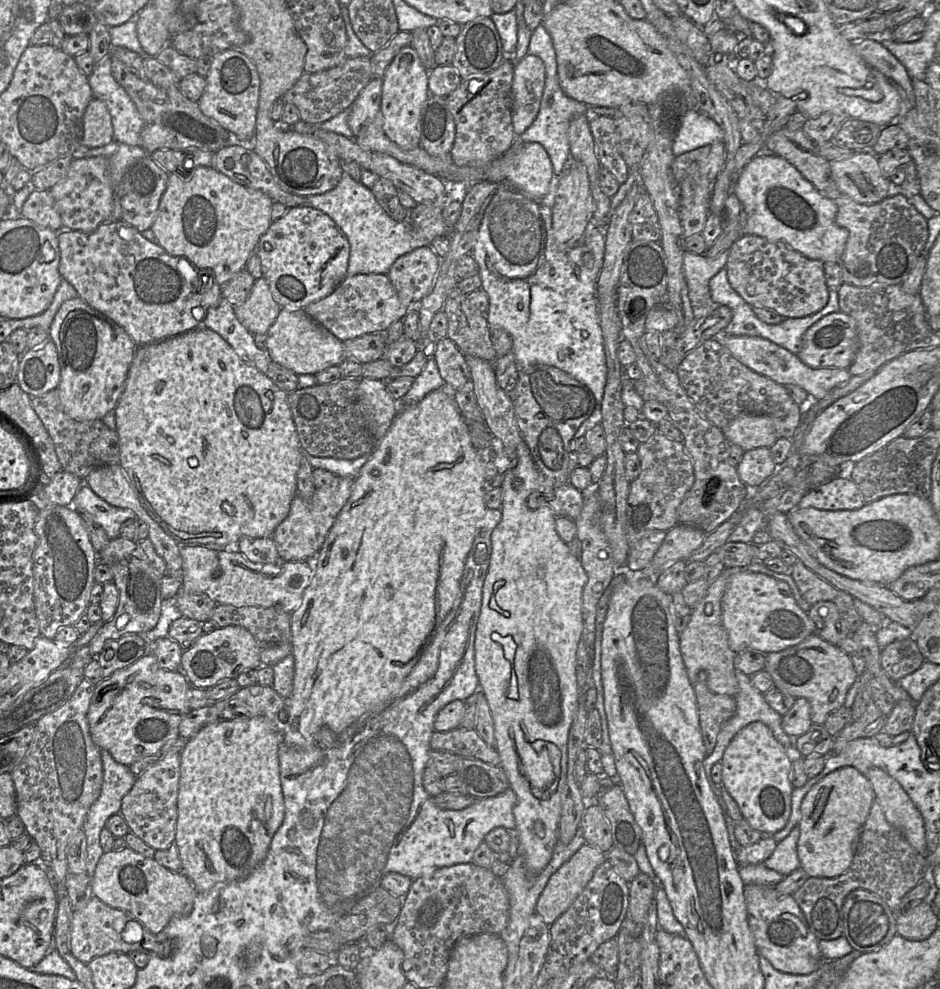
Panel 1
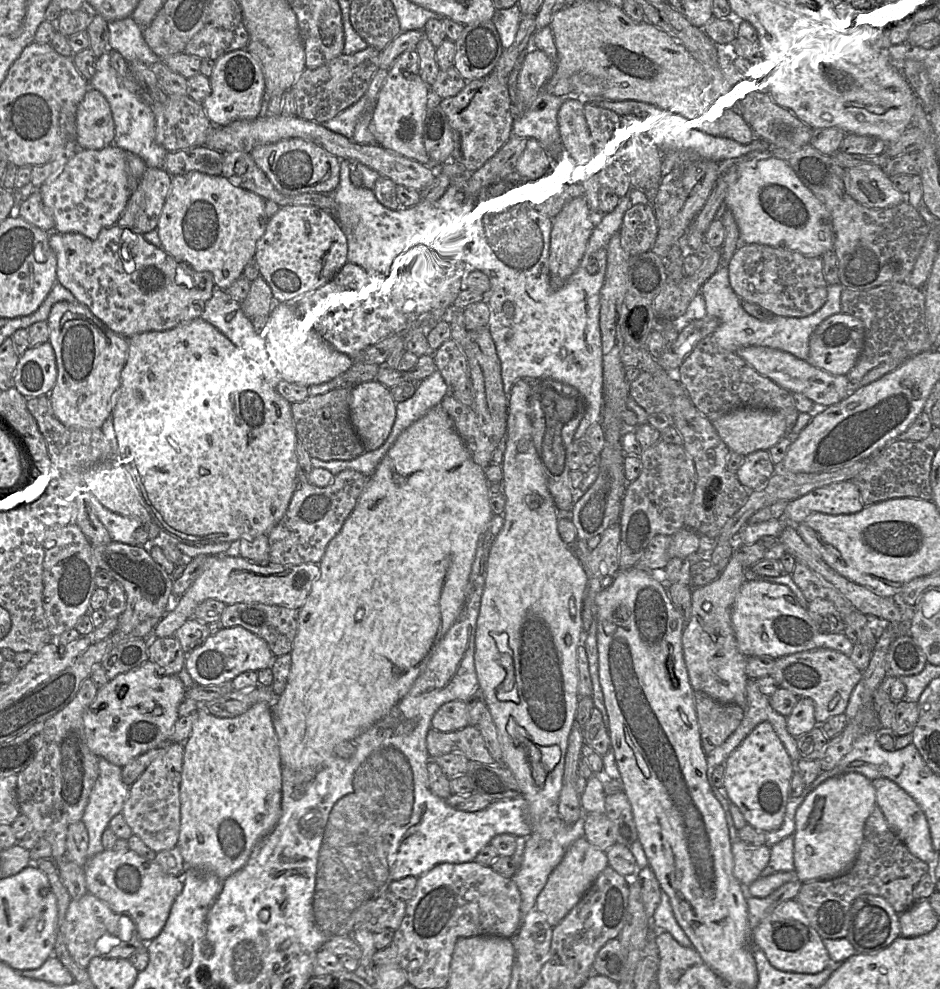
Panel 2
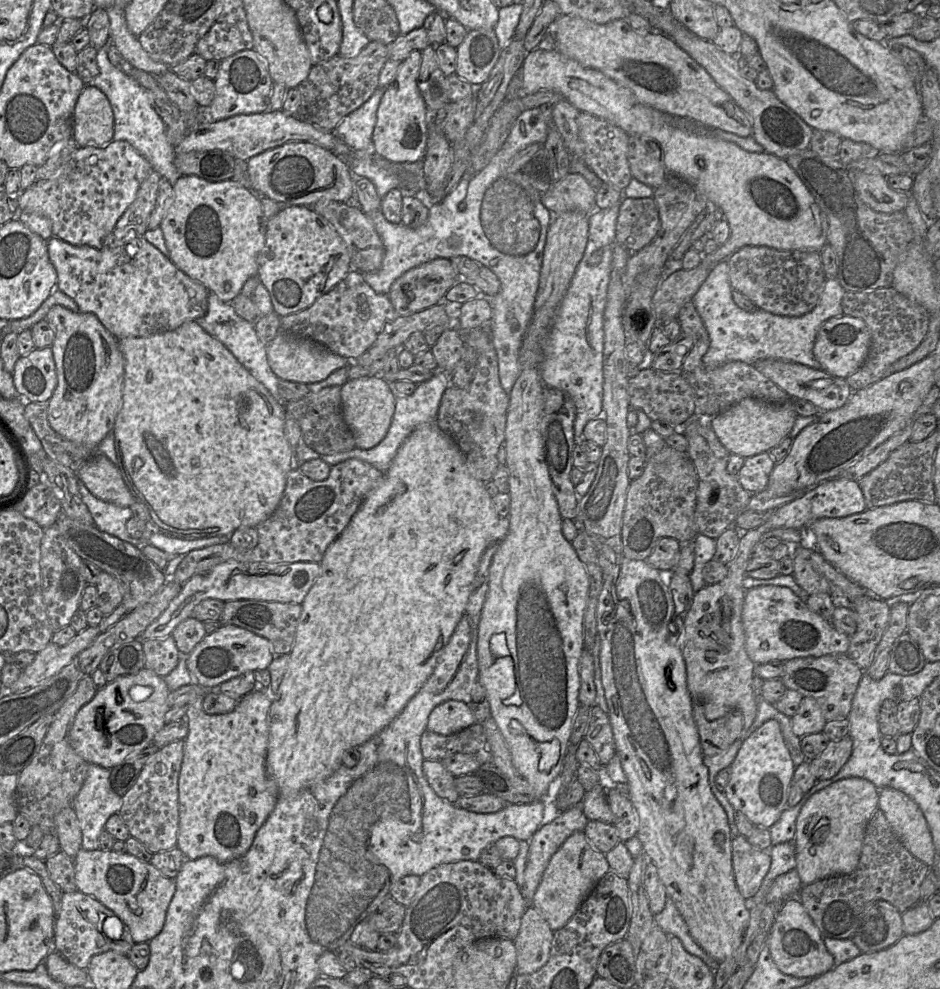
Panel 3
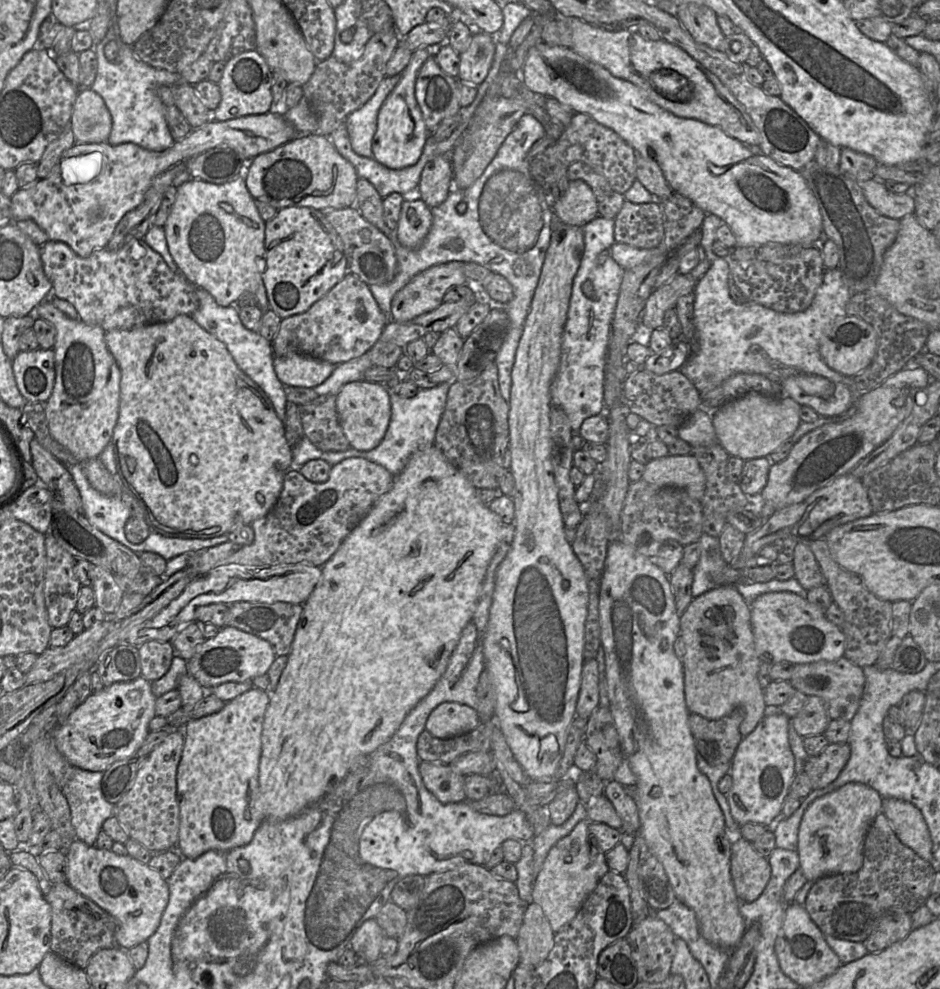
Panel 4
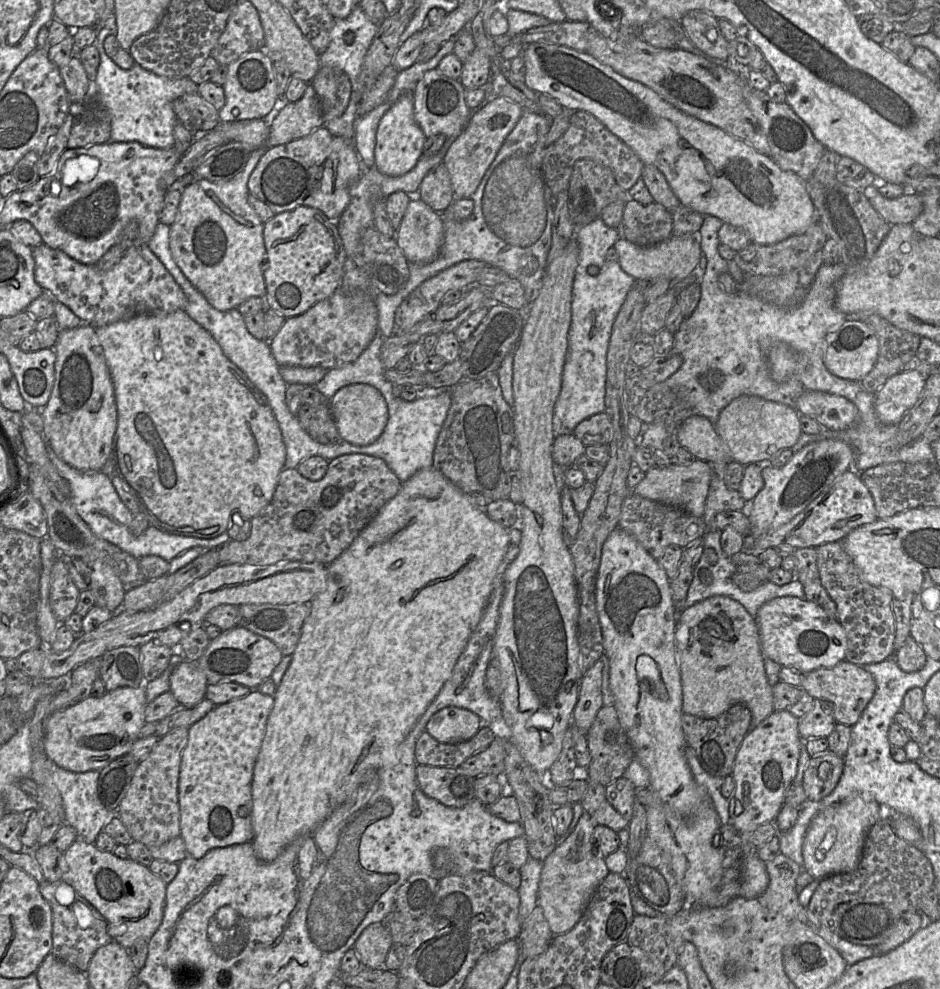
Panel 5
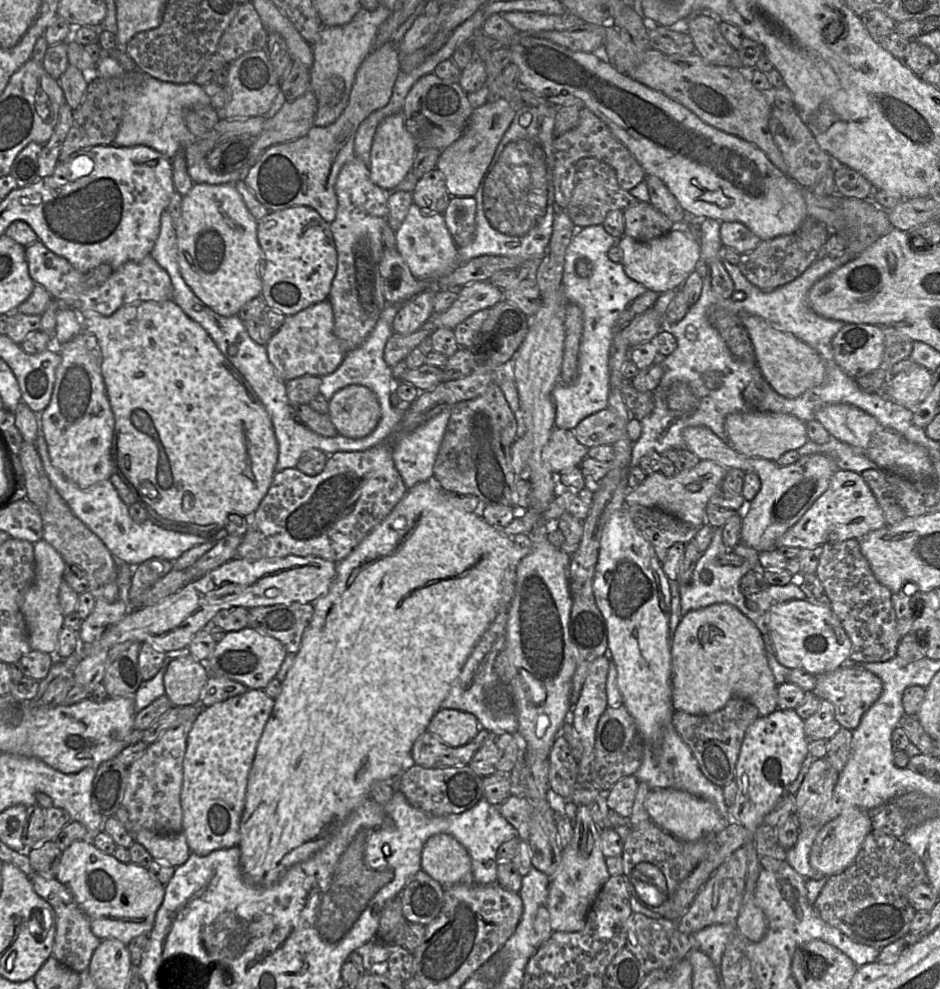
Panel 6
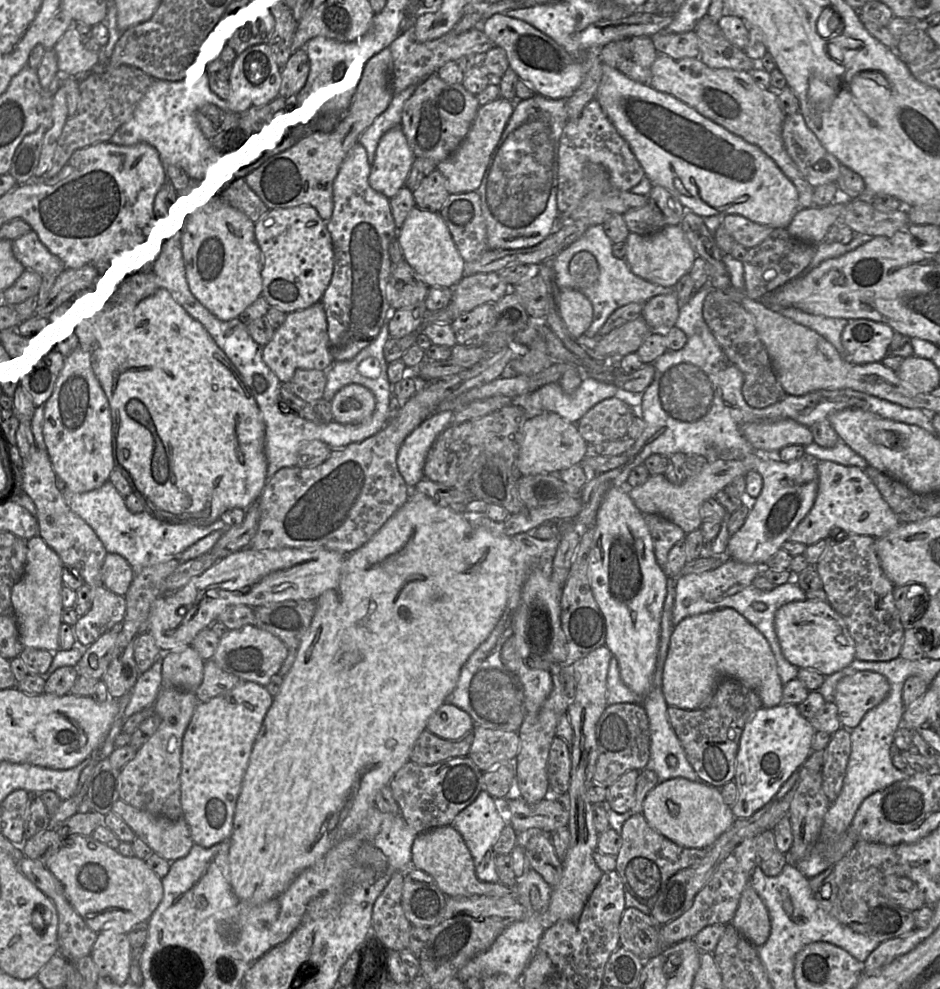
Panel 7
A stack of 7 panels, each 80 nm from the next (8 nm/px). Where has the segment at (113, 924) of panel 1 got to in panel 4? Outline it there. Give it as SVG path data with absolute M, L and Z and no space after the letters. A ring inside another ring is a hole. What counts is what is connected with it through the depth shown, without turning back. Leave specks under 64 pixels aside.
M67 882L53 883L45 899L51 906L51 950L75 966L86 969L91 957L101 949L119 947L114 936L114 918Z

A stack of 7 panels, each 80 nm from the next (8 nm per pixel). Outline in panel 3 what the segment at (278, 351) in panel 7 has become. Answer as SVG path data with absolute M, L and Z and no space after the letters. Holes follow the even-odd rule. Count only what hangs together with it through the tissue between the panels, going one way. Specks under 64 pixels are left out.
M350 270L345 278L331 291L318 298L309 308L280 318L282 331L310 339L330 352L354 361L362 356L375 342L386 324L399 317L388 294L376 293L364 280L362 273Z

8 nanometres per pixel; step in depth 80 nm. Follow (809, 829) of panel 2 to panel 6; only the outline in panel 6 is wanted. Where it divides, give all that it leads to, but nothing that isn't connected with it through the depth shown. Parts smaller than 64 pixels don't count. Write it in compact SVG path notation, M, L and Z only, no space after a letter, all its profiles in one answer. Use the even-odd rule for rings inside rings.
M850 807L826 823L817 833L812 844L809 863L824 876L832 876L848 868L855 860L866 835L872 830L870 811Z

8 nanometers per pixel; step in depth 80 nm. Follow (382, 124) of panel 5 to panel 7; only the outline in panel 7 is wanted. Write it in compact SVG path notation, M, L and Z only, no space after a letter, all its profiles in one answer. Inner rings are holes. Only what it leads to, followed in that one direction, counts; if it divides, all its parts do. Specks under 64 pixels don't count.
M394 126L378 142L368 177L369 185L387 198L393 198L405 187L415 158L401 126Z

